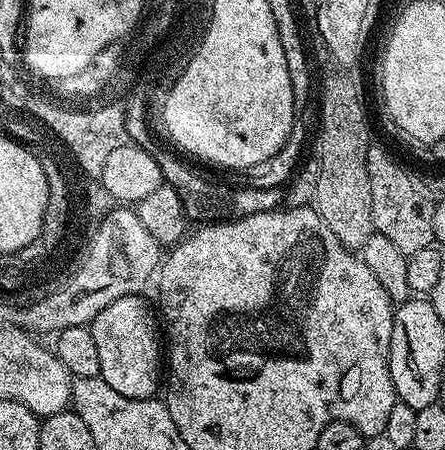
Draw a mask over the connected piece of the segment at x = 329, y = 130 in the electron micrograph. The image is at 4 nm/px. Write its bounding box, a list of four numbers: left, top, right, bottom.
[313,72,375,252]

